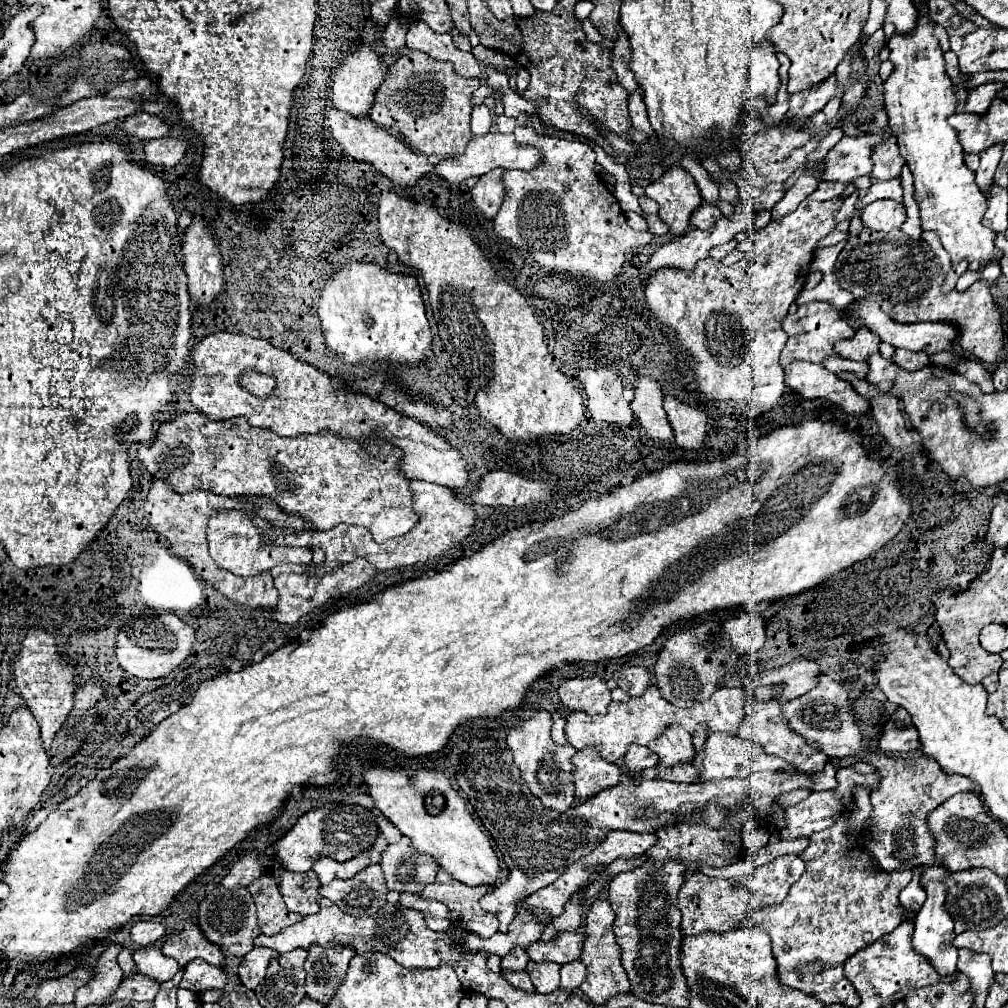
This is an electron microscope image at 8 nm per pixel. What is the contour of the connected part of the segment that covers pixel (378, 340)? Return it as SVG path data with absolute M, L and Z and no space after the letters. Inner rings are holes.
M352 261L322 289L322 331L326 347L344 363L418 365L432 355L430 323L416 277L384 271L376 263Z

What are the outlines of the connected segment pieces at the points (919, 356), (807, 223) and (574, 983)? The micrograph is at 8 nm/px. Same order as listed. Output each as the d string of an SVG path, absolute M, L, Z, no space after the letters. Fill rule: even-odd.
M896 349L894 353L894 363L900 365L902 369L906 371L918 371L918 369L924 369L930 365L930 357L924 355L924 351L900 351Z
M804 199L796 211L786 217L770 221L770 225L754 233L754 251L734 265L722 265L720 261L706 257L696 263L694 271L658 271L644 287L650 311L662 321L664 327L674 331L682 349L686 349L686 361L690 373L698 383L698 391L714 401L730 401L734 405L748 403L758 409L772 409L784 393L784 369L778 363L778 355L784 349L788 335L782 329L782 319L788 307L802 291L808 275L810 261L816 251L816 243L834 229L834 215L842 201L810 201Z
M572 961L568 965L562 965L560 969L560 987L564 991L574 991L580 987L580 983L586 977L586 967L580 961Z

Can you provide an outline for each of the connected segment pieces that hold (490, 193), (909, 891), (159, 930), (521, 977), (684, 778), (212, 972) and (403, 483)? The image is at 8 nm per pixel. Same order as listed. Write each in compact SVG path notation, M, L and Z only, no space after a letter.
M494 169L486 175L480 177L480 181L476 183L476 187L472 189L472 203L476 209L480 209L480 213L486 219L492 219L504 199L504 185L502 185L502 169Z
M912 867L913 877L911 882L905 887L900 895L900 903L909 909L919 911L924 901L926 900L926 892L920 886L921 867Z
M138 921L130 929L132 941L142 945L142 947L156 943L162 935L164 935L164 927L160 923L154 923L154 921Z
M526 971L502 973L502 975L504 975L504 979L506 979L508 983L512 983L516 989L522 989L522 991L526 991L526 993L536 993L536 991L534 991L534 985L532 985L532 981L530 981L530 977L528 977Z
M684 763L672 769L664 769L658 765L658 777L668 779L668 781L678 781L678 783L696 783L696 765Z
M194 959L186 965L180 987L190 989L194 993L202 993L206 989L222 989L226 985L226 973L220 967L208 965L202 959Z
M182 413L160 425L156 441L138 447L138 459L156 479L168 481L178 491L208 489L226 497L268 495L286 515L302 515L320 531L332 529L338 523L350 523L368 529L376 543L384 543L408 533L418 521L418 515L412 509L410 481L398 469L400 451L388 443L374 441L368 447L360 447L360 443L352 439L336 439L336 435L326 431L316 435L280 437L274 431L252 427L244 417L214 421L204 413Z

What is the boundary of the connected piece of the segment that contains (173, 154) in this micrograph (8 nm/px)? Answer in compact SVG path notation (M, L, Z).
M162 137L152 139L144 145L144 163L148 165L160 165L160 167L174 167L186 153L188 143L174 137Z

